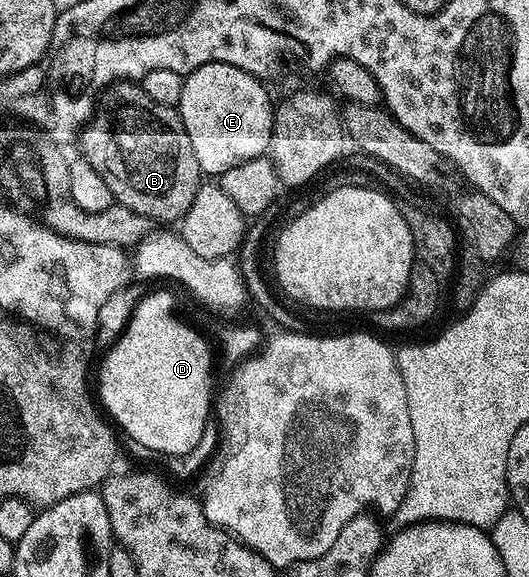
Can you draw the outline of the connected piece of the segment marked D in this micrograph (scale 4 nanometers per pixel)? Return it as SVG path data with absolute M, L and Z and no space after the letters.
M151 292L139 305L135 308L135 313L131 316L131 321L127 324L127 329L119 336L119 341L112 346L107 352L107 357L103 360L103 369L99 372L99 392L97 388L97 396L101 401L102 407L107 407L106 415L121 429L131 440L136 440L143 448L148 448L151 452L160 452L166 458L182 457L189 455L190 452L197 446L205 437L208 431L207 419L212 419L213 416L213 392L211 396L211 352L207 349L207 344L203 341L203 336L195 328L190 328L181 317L175 313L175 300L167 292Z

